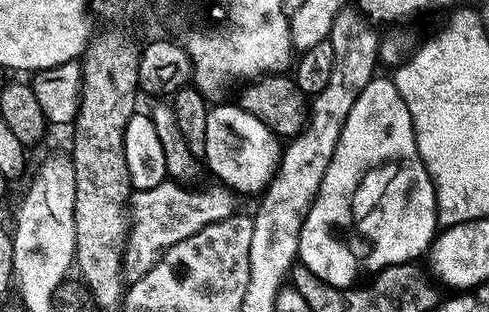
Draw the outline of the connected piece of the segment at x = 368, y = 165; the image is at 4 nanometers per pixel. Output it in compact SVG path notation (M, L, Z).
M373 79L361 90L361 98L353 102L353 110L345 118L337 150L333 150L333 162L329 162L329 170L325 170L325 178L321 178L321 186L305 218L301 263L329 286L350 288L362 272L374 274L394 264L418 261L418 256L430 249L436 235L435 187L417 150L409 106L405 106L405 98L401 98L394 79Z

